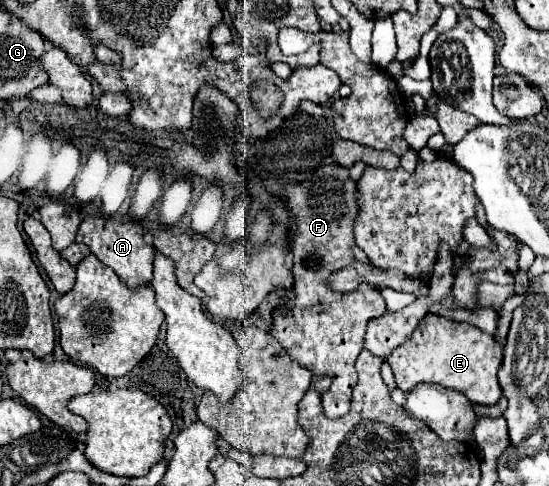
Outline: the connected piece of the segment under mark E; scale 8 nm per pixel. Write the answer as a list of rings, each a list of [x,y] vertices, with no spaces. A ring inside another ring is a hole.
[[[426,314],[416,330],[386,358],[400,390],[412,390],[418,382],[434,382],[464,392],[470,402],[494,404],[502,396],[496,372],[502,364],[502,346],[480,328],[446,316]]]

